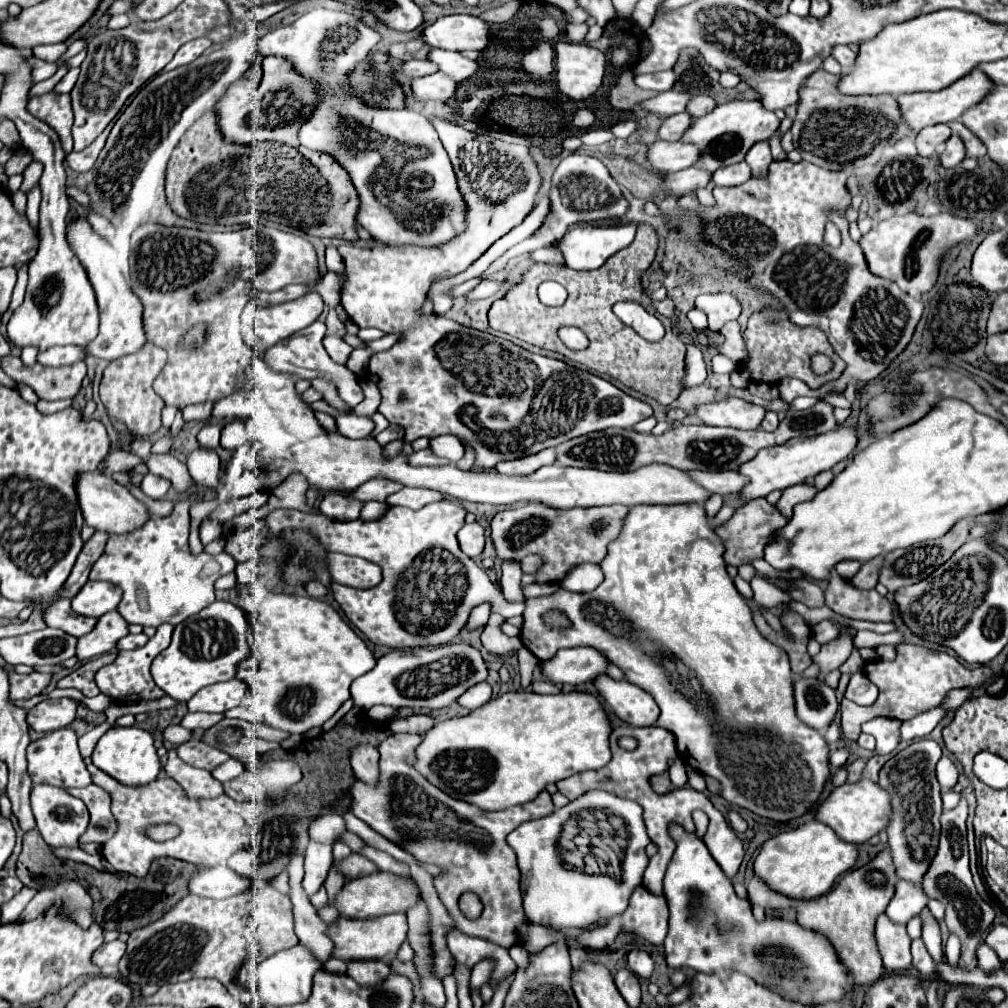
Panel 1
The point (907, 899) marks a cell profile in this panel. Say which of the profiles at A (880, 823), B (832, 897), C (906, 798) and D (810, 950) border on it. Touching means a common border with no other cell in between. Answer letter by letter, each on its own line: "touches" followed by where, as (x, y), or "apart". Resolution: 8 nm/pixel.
A: apart
B: touches (892, 897)
C: touches (910, 881)
D: apart

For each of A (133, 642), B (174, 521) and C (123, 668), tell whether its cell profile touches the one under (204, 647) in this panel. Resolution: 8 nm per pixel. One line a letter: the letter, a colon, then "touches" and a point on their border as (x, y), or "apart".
A: apart
B: touches (195, 614)
C: touches (154, 659)

